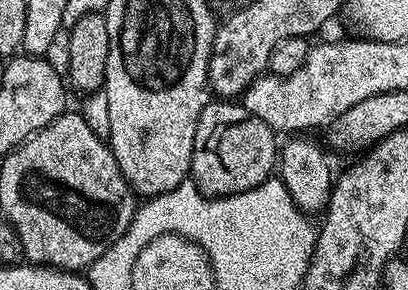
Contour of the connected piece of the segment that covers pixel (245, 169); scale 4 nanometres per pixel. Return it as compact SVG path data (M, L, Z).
M212 101L200 113L192 149L192 182L208 196L244 193L271 178L280 150L276 132L238 101Z

